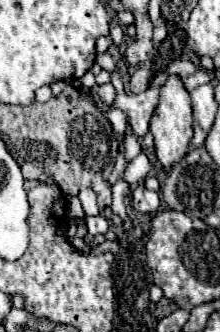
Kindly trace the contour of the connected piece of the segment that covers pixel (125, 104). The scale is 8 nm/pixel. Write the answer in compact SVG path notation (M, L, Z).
M111 73L111 81L117 89L117 99L115 105L129 117L129 125L135 133L135 137L143 137L149 131L149 119L159 103L159 89L161 87L149 87L147 91L139 95L129 95L123 91L123 83L117 73Z

